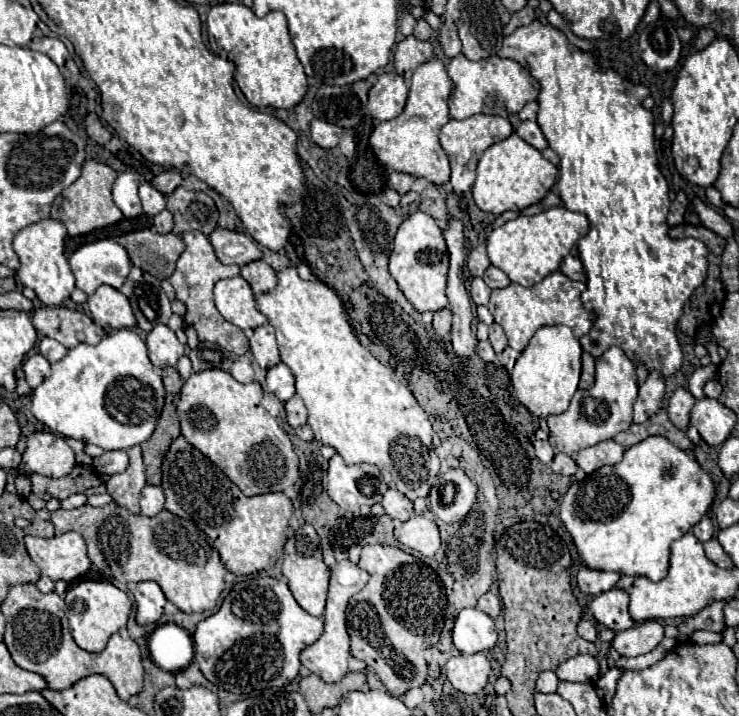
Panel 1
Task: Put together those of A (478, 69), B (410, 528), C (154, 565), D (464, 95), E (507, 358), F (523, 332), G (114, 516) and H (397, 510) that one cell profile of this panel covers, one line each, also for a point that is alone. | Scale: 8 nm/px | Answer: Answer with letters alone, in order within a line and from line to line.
A D
B
C G
E
F
H

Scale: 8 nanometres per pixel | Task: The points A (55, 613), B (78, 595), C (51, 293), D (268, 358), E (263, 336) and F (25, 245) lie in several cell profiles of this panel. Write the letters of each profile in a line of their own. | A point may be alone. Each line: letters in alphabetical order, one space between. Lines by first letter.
A
B
C F
D E

